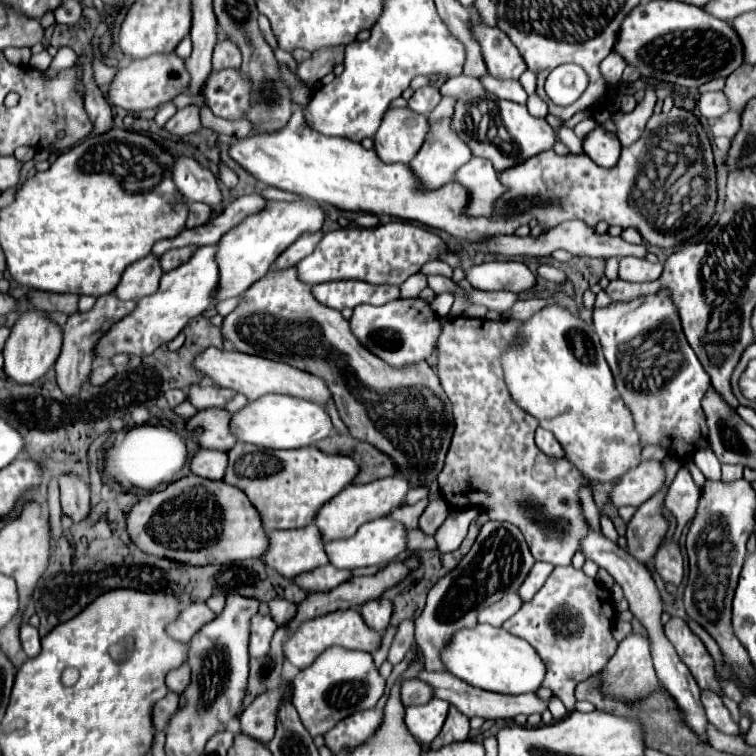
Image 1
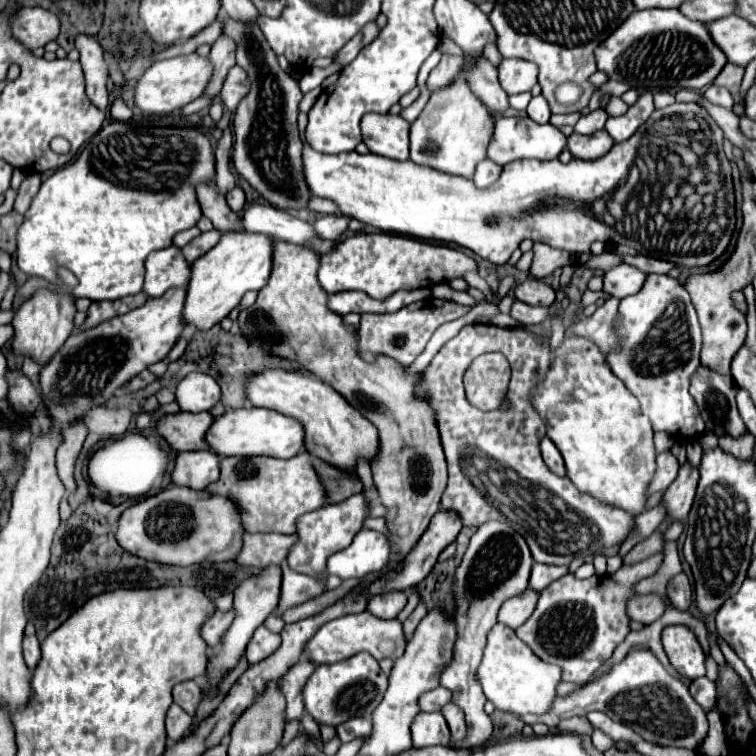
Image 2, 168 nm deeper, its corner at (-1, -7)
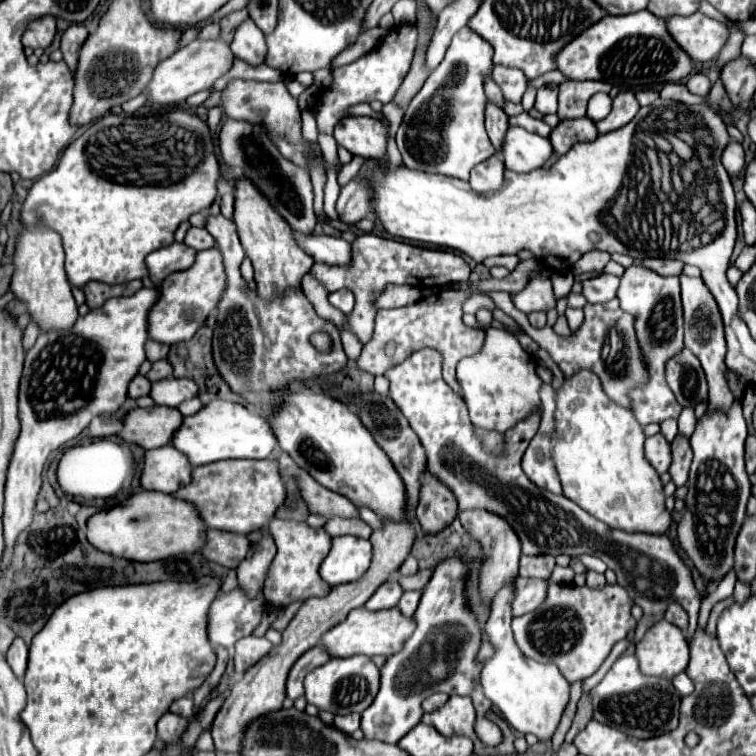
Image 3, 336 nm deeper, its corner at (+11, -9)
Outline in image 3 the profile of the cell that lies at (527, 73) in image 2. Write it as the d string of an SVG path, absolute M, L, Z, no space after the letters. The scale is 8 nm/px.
M494 65L492 79L502 89L502 95L504 95L506 101L520 103L524 91L526 91L526 83L528 83L528 79L524 77L524 73L520 69L512 69L512 67L504 67L504 65Z

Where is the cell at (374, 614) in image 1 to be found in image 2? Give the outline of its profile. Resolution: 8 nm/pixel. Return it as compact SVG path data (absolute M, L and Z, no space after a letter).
M388 591L374 595L368 601L368 611L380 619L394 619L406 605L406 593L404 591Z

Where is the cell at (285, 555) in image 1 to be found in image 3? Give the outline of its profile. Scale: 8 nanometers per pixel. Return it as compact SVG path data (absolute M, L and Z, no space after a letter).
M208 529L208 541L202 549L202 555L222 567L236 569L250 549L252 543L246 535L230 535L228 531Z

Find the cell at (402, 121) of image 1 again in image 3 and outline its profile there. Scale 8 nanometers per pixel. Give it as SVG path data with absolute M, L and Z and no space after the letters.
M346 117L340 125L336 125L334 139L352 155L378 159L388 155L388 133L388 127L372 117Z

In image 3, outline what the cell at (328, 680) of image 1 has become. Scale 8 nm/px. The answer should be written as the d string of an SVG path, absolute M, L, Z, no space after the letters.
M354 655L348 659L330 659L304 679L306 703L316 705L318 711L330 711L334 715L362 713L376 697L380 685L380 671L366 655Z

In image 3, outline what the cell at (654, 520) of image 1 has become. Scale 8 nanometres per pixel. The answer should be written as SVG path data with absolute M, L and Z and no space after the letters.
M676 437L672 443L672 465L668 469L672 481L676 487L682 487L688 481L688 471L690 471L690 461L692 461L692 449L688 439Z

